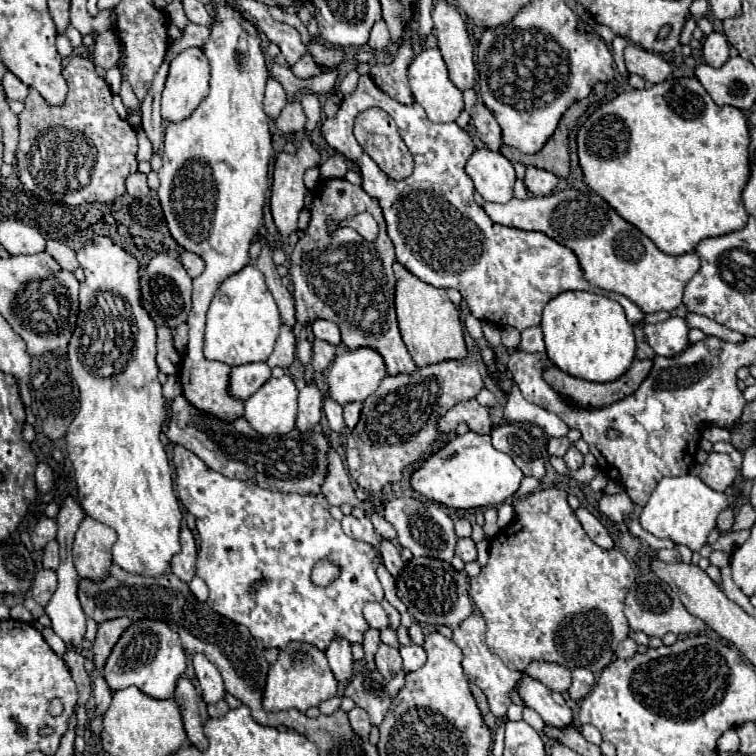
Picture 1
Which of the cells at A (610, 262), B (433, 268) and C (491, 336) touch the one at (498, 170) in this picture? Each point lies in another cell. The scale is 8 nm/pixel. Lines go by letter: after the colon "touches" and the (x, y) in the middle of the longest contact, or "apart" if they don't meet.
A: touches (499, 202)
B: touches (467, 173)
C: apart

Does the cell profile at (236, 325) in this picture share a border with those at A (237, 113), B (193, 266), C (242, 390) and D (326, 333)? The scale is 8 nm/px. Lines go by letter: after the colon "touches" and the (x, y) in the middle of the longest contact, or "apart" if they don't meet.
A: touches (206, 316)
B: apart
C: touches (247, 363)
D: apart

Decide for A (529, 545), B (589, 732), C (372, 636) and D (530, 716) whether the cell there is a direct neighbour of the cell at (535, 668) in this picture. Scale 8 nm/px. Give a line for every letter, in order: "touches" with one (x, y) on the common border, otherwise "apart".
A: touches (548, 661)
B: apart
C: apart
D: apart

